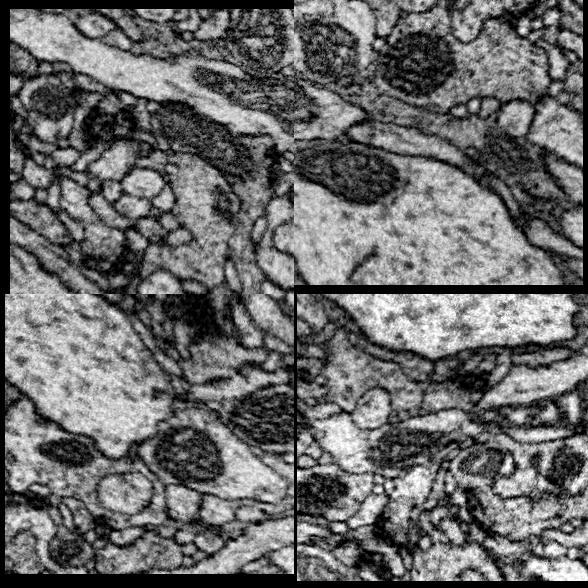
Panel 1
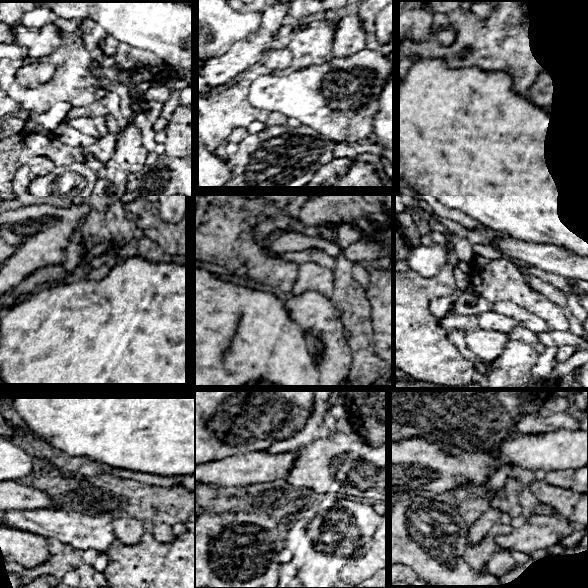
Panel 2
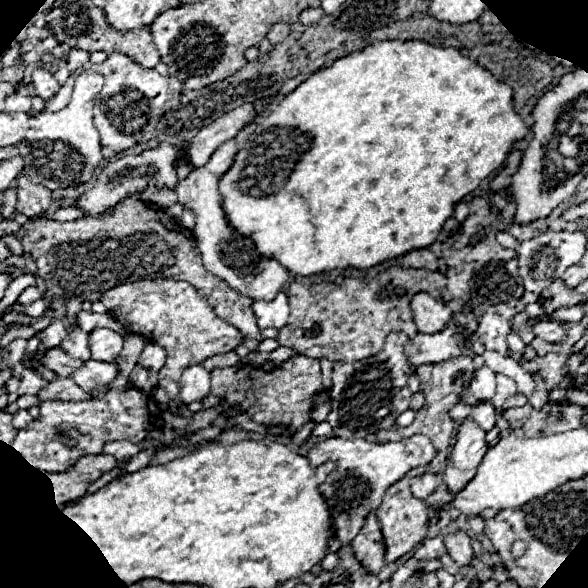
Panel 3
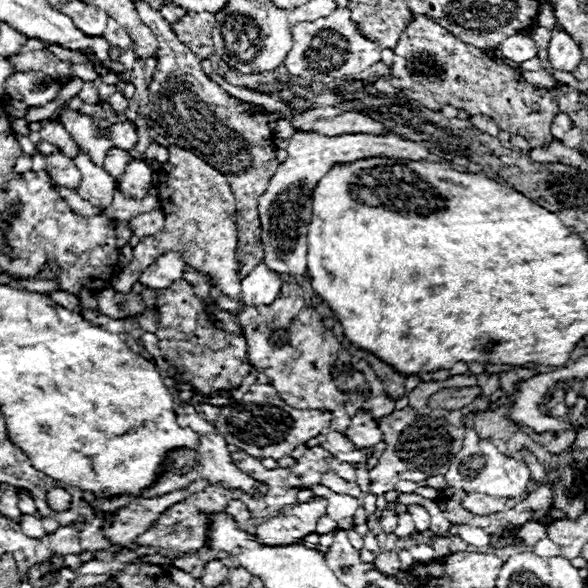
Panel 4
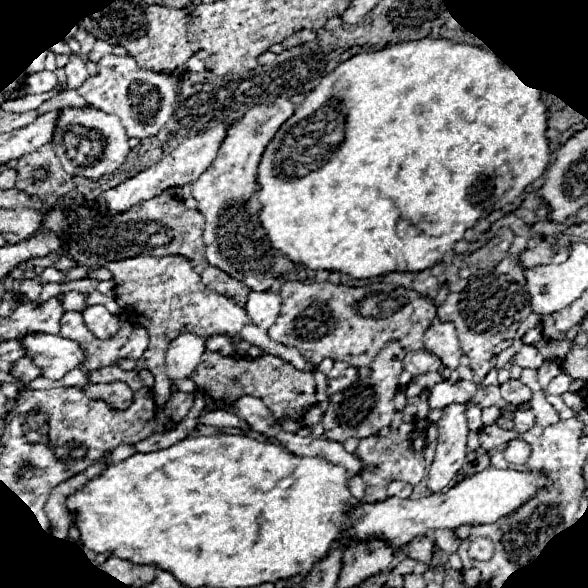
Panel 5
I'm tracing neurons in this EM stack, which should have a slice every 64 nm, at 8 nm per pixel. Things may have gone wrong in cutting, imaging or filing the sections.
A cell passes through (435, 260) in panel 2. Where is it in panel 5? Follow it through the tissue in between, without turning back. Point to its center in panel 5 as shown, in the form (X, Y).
(184, 355)

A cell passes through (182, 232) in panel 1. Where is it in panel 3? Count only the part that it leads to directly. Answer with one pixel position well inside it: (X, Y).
(155, 356)

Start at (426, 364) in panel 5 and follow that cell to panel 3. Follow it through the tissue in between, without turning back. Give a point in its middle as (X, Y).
(459, 337)

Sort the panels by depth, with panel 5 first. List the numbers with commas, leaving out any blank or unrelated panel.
5, 4, 3, 2, 1

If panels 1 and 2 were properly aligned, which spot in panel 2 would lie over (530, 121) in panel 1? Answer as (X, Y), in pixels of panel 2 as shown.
(110, 534)

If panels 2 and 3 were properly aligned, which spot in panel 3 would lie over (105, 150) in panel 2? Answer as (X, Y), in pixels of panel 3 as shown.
(528, 320)

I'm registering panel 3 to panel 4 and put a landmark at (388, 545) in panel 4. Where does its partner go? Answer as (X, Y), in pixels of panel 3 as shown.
(544, 376)

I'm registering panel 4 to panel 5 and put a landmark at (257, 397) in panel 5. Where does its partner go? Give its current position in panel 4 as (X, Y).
(190, 351)

